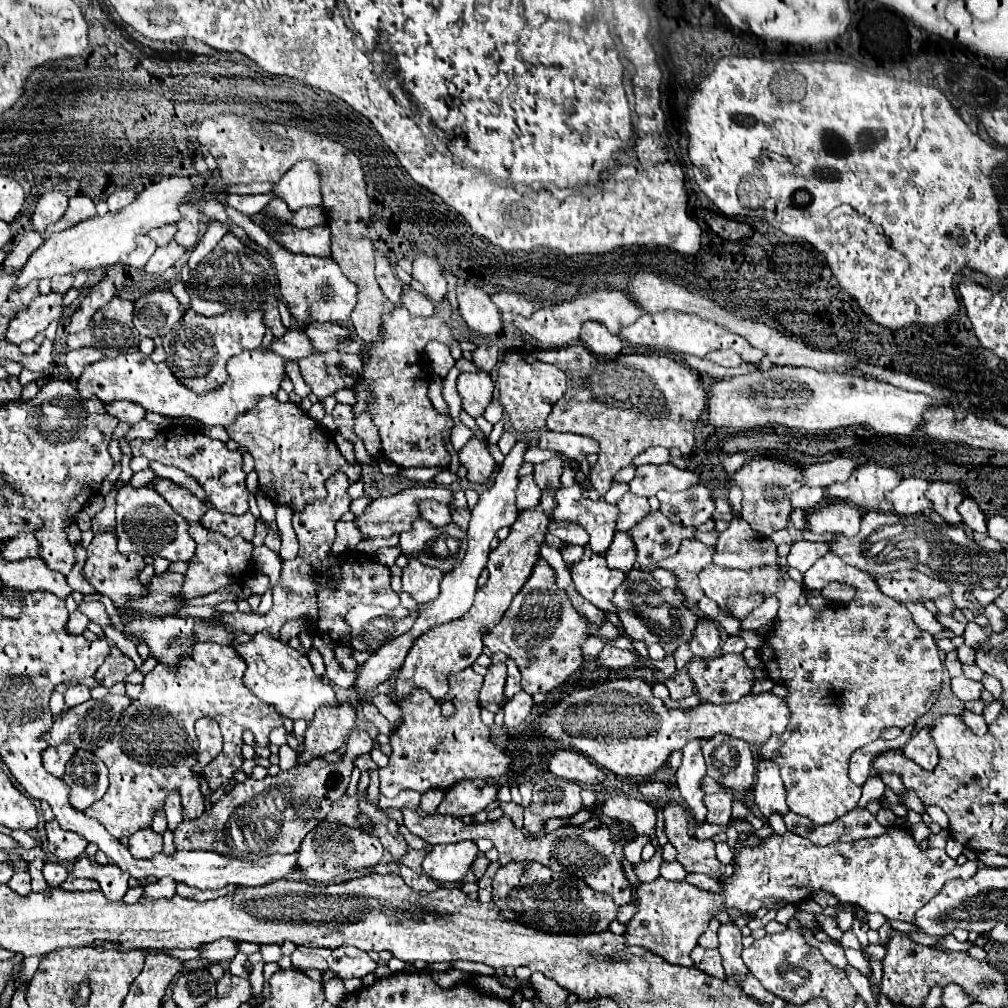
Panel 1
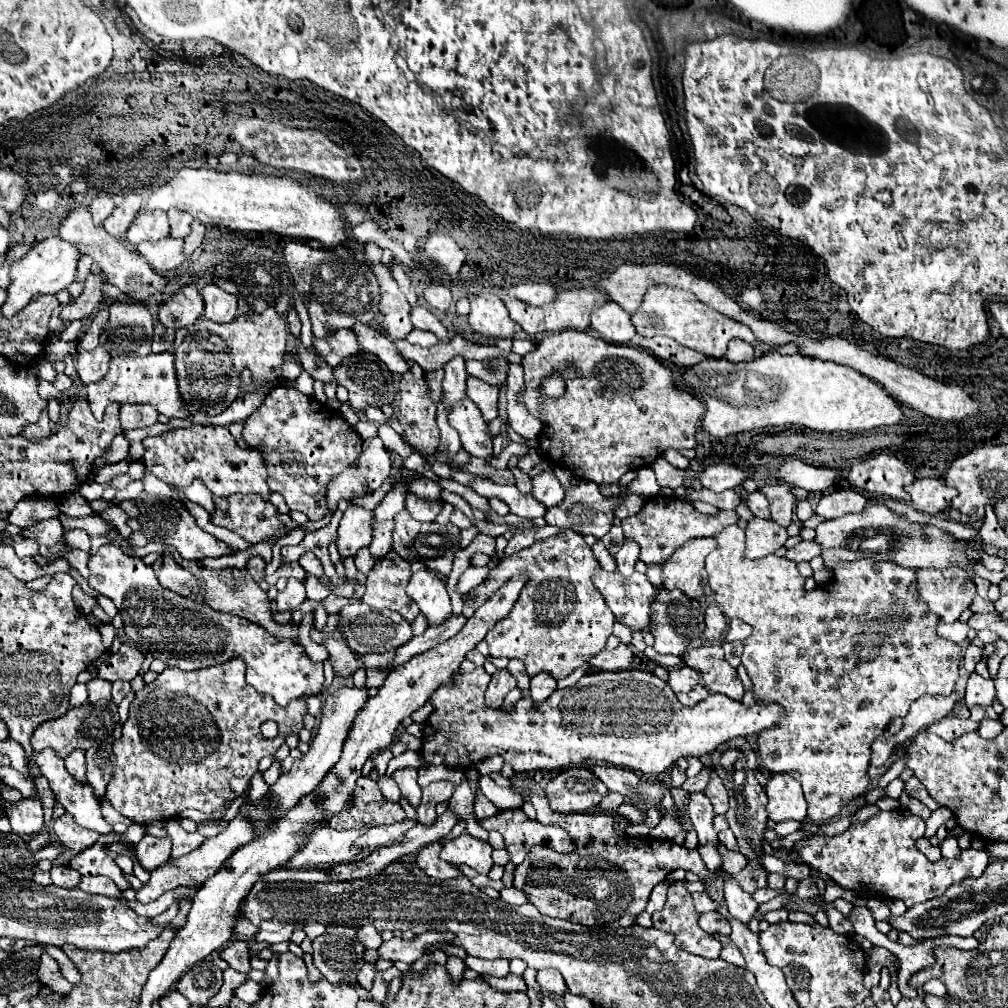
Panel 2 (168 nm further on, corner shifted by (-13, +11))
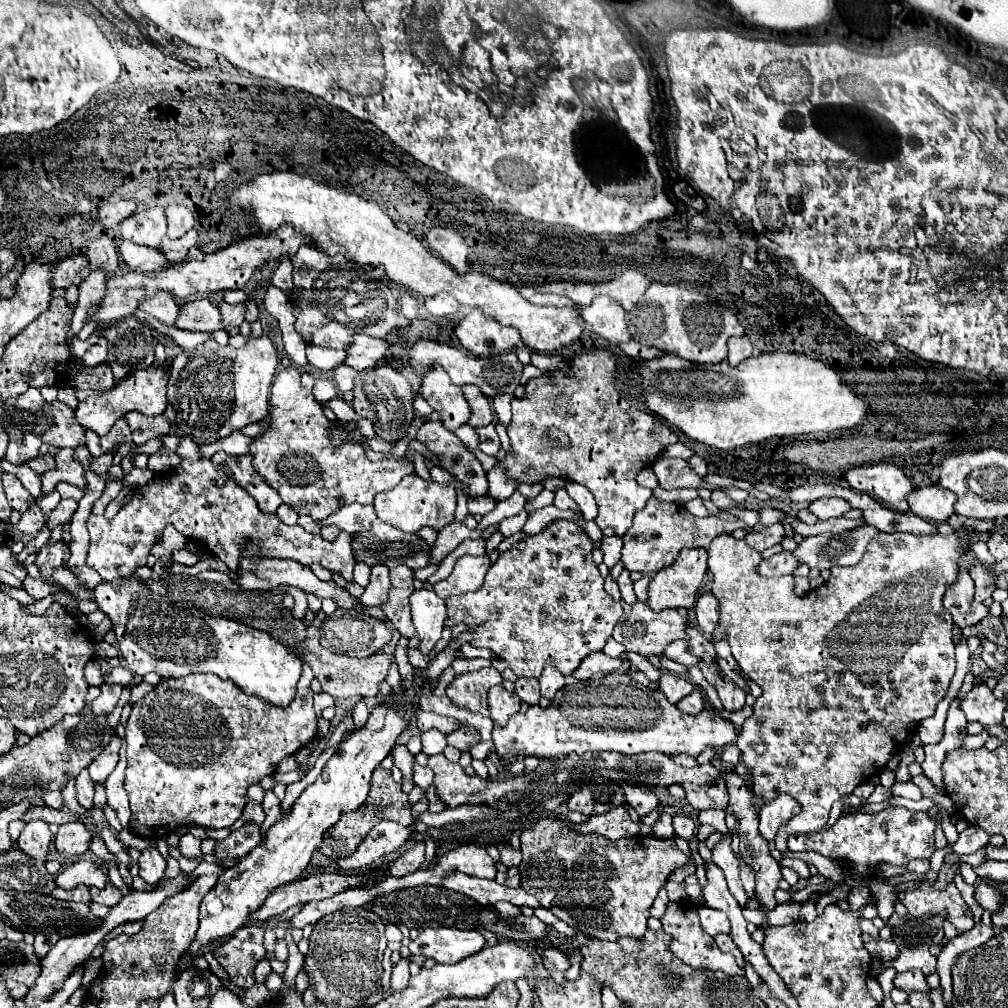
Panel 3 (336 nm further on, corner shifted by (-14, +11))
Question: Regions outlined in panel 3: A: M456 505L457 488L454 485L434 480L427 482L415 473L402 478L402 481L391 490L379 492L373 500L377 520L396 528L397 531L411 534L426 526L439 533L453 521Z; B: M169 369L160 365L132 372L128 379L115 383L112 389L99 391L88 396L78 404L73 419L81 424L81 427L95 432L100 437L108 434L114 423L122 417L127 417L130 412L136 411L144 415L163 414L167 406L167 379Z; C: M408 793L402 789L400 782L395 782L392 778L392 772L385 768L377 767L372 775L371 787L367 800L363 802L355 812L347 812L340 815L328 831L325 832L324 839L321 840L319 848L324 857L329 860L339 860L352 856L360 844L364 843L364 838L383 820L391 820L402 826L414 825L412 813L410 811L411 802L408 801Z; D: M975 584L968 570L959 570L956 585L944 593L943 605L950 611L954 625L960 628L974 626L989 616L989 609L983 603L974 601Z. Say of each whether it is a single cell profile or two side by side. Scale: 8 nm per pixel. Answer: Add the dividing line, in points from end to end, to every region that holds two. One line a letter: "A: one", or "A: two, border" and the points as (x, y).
A: one
B: one
C: one
D: one

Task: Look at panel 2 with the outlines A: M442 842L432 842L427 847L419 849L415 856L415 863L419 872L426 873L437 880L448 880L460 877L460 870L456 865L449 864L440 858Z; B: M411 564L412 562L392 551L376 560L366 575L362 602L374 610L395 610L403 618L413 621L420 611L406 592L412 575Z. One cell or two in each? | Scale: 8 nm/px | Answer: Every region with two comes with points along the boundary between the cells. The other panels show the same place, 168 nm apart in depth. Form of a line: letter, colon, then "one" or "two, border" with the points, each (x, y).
A: one
B: one

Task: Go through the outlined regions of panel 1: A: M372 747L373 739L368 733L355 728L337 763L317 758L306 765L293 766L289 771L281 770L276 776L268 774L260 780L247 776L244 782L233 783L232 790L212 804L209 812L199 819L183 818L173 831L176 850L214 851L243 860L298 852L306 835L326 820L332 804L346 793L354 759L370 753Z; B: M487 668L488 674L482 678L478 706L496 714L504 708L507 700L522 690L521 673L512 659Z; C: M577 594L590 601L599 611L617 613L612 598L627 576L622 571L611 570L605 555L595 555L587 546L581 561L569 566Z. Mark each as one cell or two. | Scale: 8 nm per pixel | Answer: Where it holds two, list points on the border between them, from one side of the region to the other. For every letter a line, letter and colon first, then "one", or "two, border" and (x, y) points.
A: one
B: two, border (505, 663), (506, 679), (503, 686), (503, 694), (507, 699)
C: one

